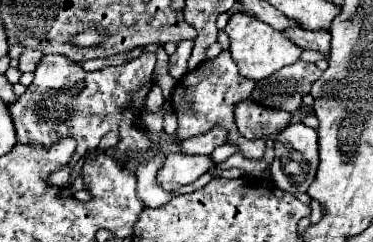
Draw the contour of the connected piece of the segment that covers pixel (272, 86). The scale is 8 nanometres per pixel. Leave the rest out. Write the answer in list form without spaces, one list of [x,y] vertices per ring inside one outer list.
[[[295,61],[285,69],[275,71],[267,79],[255,83],[251,101],[269,109],[283,109],[295,113],[303,105],[303,97],[309,95],[311,85],[321,77],[321,71],[313,63]]]

